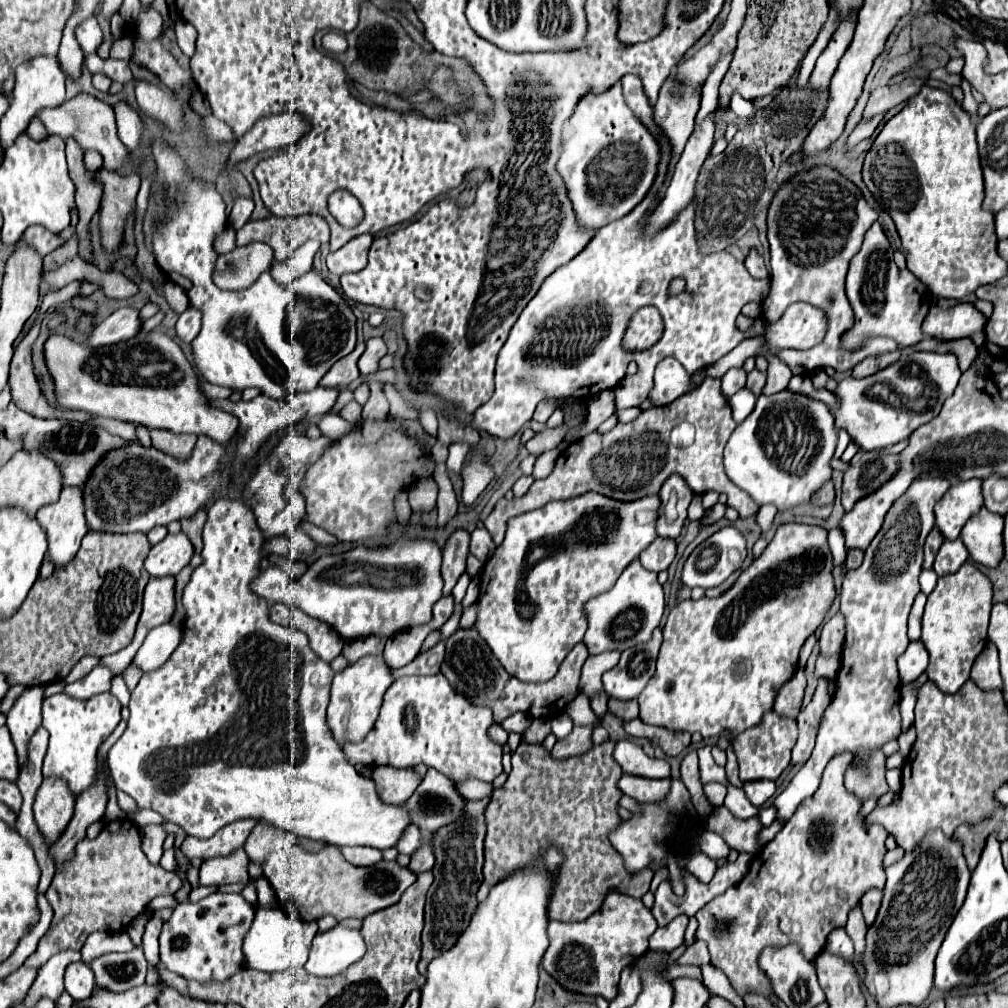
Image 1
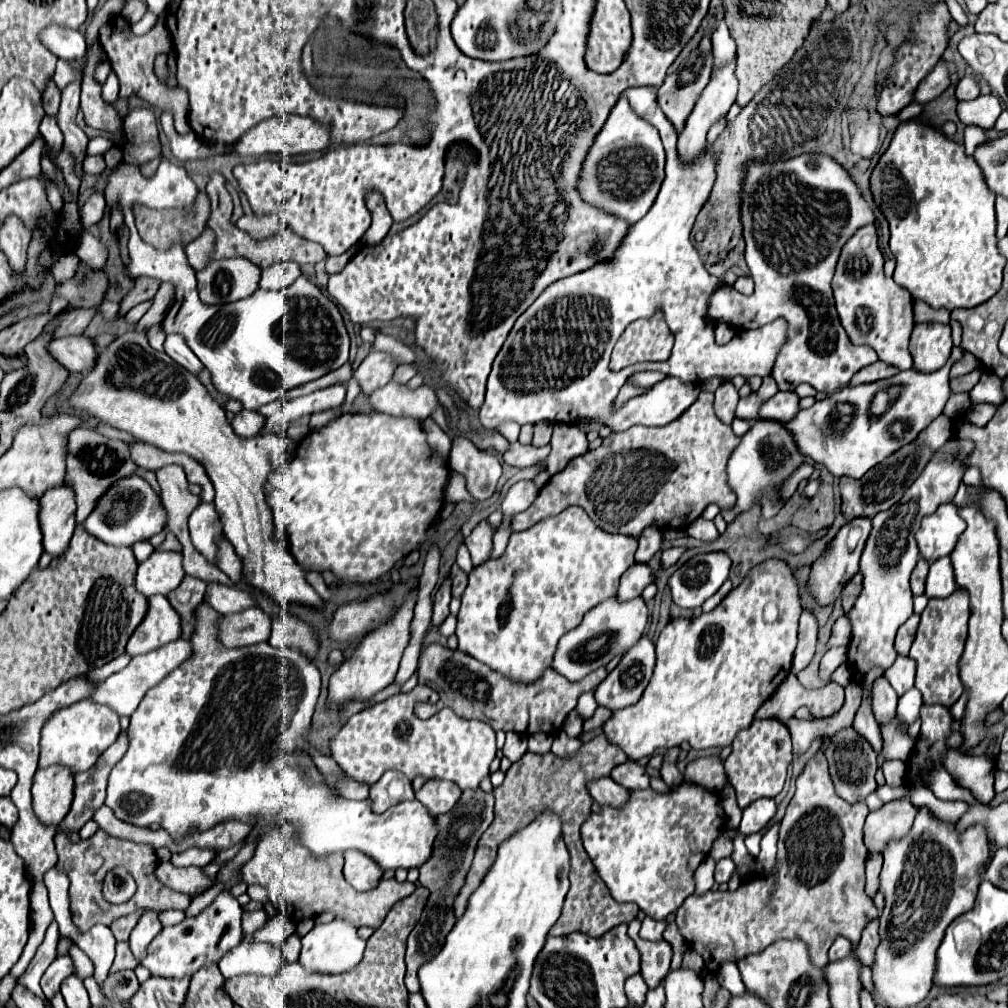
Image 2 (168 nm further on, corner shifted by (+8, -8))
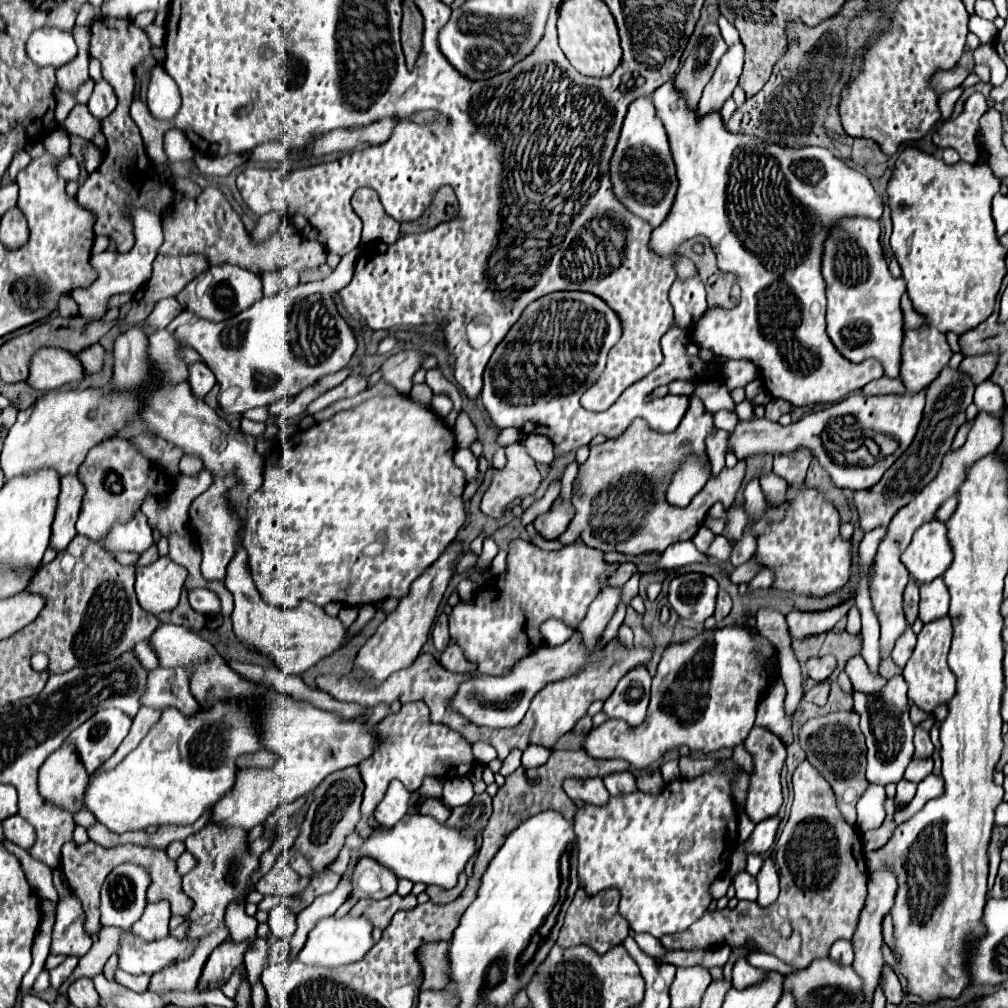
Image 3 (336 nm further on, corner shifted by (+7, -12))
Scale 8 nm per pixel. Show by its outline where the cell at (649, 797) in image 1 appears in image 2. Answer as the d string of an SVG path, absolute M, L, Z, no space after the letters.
M609 776L589 782L587 790L589 790L589 796L593 796L593 800L597 804L623 806L627 802L627 798L629 798L629 790L625 790L623 786L619 786L617 782L613 782Z

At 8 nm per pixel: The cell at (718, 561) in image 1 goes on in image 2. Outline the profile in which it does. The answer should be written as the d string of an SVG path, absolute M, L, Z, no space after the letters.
M725 552L697 554L669 578L673 602L681 608L701 608L729 578L731 560Z

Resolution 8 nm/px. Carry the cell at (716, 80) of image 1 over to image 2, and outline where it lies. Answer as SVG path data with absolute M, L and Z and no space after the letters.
M721 22L717 30L713 32L713 50L715 50L715 68L713 70L719 70L721 64L725 64L735 54L735 40L731 38L725 22Z

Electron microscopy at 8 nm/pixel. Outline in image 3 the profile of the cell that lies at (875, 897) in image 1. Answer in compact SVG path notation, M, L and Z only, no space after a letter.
M888 964L882 966L882 990L884 990L884 996L886 996L888 1002L900 1004L900 1000L902 1000L902 986L900 986L898 976L894 974L894 970Z

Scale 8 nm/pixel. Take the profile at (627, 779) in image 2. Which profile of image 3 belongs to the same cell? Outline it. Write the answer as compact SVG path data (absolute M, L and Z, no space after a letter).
M624 770L624 772L616 772L616 774L606 776L604 778L604 784L606 784L610 796L620 796L620 794L636 792L638 790L636 776L630 770Z

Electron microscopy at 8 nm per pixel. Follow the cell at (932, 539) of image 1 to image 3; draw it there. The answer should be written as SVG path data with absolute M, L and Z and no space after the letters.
M910 580L906 590L904 590L904 612L908 616L908 622L912 624L918 616L918 602L920 602L920 592L918 592L918 582Z

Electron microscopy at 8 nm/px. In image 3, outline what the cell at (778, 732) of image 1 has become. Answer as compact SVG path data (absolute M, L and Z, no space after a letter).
M754 726L744 740L744 748L750 752L752 764L754 764L754 770L750 774L750 788L748 788L748 794L746 794L744 810L746 810L746 814L752 822L758 822L758 820L776 816L780 806L782 806L780 772L782 772L782 766L786 762L786 746L774 732L760 728L760 726Z

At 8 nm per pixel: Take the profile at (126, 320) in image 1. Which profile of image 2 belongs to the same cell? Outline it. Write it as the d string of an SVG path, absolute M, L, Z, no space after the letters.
M87 336L57 338L47 344L47 352L69 372L87 372L93 368L97 352Z

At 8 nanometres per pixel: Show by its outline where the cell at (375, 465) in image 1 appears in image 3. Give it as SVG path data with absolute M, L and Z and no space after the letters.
M400 396L366 400L352 410L344 410L342 414L318 422L308 430L300 430L296 438L290 438L290 446L286 446L276 466L272 458L268 458L268 464L264 468L264 484L250 496L246 506L248 520L244 532L244 548L248 550L248 564L260 596L264 596L268 604L276 604L282 608L294 608L300 600L310 600L320 606L326 606L328 602L344 602L344 606L364 606L388 596L402 598L408 592L412 580L418 578L428 566L432 566L440 558L440 554L456 538L456 532L464 524L466 514L462 504L462 492L466 488L466 478L462 476L462 470L452 462L454 448L454 434L442 418L438 418L428 406L422 406L412 398Z

